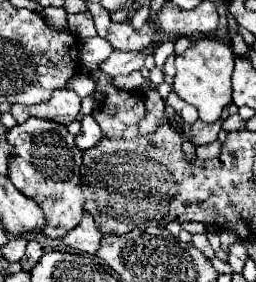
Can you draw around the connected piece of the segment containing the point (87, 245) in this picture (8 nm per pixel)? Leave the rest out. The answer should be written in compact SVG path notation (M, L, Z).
M84 213L84 217L80 219L80 223L76 225L76 229L68 231L68 233L62 237L62 243L68 245L68 247L74 249L74 251L94 255L94 253L98 251L100 239L102 239L102 235L100 235L100 231L94 227L92 215L90 215L90 213Z

